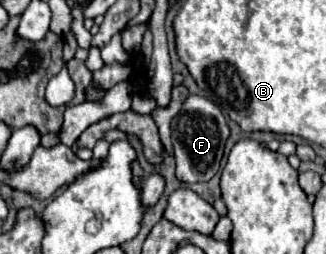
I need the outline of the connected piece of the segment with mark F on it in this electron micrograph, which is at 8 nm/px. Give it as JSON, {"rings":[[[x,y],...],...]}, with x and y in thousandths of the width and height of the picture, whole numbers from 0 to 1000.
{"rings":[[[574,374],[574,390],[555,413],[555,437],[525,476],[525,563],[537,587],[543,705],[567,720],[641,713],[672,673],[696,539],[702,539],[702,500],[678,429],[629,382]]]}

